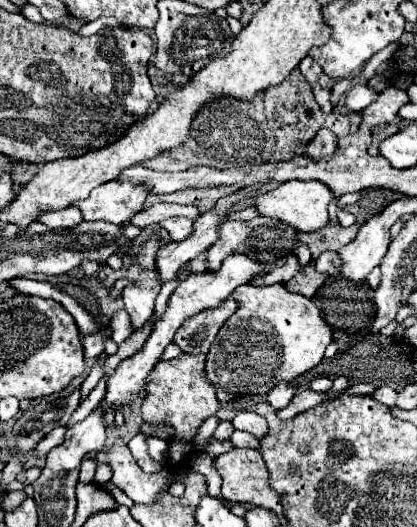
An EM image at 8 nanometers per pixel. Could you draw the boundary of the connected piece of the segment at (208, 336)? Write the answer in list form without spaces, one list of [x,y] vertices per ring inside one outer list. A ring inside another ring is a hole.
[[[230,295],[228,299],[224,299],[218,307],[214,309],[204,309],[192,317],[188,317],[182,325],[182,329],[178,329],[174,343],[182,347],[184,353],[190,355],[198,355],[198,353],[208,353],[210,343],[214,341],[218,329],[224,325],[224,321],[234,315],[238,309],[238,301],[234,301],[234,297]]]

